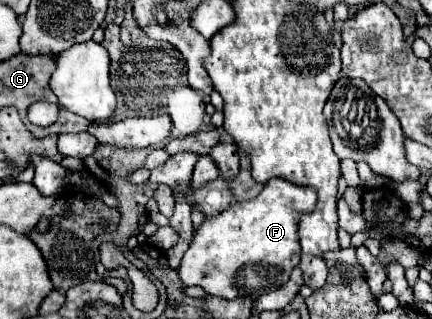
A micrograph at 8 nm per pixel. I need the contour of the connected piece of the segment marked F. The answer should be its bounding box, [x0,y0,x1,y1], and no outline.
[178,179,316,299]

